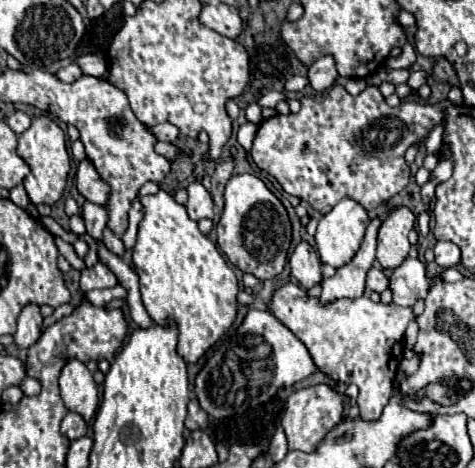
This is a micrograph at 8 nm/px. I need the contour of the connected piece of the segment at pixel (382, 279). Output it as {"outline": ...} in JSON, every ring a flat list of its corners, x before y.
{"outline":[[371,268,367,272,367,292,383,292,389,286,389,278,381,268]]}

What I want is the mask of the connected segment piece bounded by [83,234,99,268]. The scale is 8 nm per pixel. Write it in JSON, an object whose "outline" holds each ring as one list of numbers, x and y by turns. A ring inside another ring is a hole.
{"outline":[[87,234,83,236,83,240,89,244,89,254,85,256,85,266,91,268,91,266,95,266,97,260,99,260,99,258,97,258,97,244,95,244,95,240,93,240,91,236,87,236]]}

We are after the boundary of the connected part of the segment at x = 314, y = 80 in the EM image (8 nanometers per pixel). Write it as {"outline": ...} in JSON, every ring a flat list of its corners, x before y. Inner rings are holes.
{"outline":[[323,56,313,66,309,66,307,80,309,80,309,86,317,92,323,92,323,90,331,88,337,80,337,70,335,70,335,64,333,64,333,56]]}

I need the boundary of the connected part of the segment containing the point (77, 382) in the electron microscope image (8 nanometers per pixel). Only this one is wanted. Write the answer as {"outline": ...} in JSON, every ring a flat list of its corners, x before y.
{"outline":[[69,358,65,362,59,374,59,388,67,410,85,416,85,420,91,420,95,416,99,404,99,390,93,374,83,362,75,358]]}

